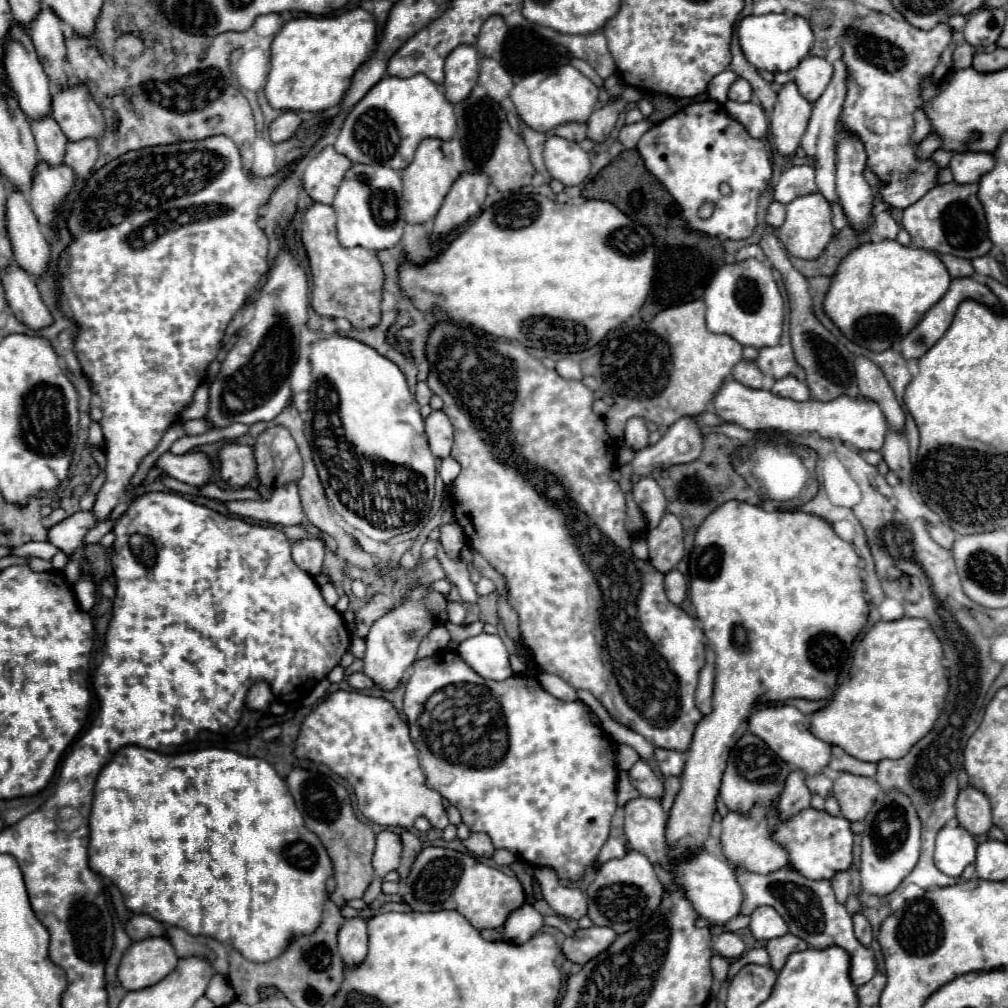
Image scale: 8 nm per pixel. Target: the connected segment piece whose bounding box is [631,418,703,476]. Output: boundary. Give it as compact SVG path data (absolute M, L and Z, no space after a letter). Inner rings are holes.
M681 418L667 428L663 438L639 450L631 462L633 474L649 476L655 468L669 468L673 464L687 464L699 458L703 450L703 432L691 418Z

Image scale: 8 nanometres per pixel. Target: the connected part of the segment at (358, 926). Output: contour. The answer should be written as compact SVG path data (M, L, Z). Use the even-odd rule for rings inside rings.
M361 916L347 918L339 930L339 950L347 968L367 956L367 922Z

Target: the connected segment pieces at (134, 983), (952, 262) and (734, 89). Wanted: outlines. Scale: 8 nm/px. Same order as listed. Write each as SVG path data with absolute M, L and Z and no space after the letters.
M167 938L133 942L117 968L117 978L127 990L141 990L163 980L177 964L177 954Z
M943 254L941 256L941 262L949 270L951 278L961 278L961 276L971 276L973 274L973 266L965 258L957 258L957 256L951 256L951 254Z
M737 78L731 88L729 88L729 100L735 100L735 102L749 102L751 100L751 84L743 78Z

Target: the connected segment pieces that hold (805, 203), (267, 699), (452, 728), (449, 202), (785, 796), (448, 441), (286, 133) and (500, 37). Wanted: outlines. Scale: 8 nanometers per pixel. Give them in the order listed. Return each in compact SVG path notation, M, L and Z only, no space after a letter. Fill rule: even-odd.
M807 194L787 204L787 218L779 228L779 240L793 258L813 260L827 248L827 244L833 238L835 238L835 228L831 222L831 206L823 194Z
M259 680L251 686L245 702L251 710L267 710L273 700L275 700L275 694L273 694L271 686L265 680Z
M445 648L431 658L415 660L415 664L411 666L411 676L407 680L407 690L405 690L405 700L403 700L403 712L409 722L411 740L413 740L415 748L419 750L419 762L427 776L427 786L437 790L443 798L447 798L461 812L463 824L467 824L471 832L485 832L493 840L495 848L505 848L505 850L517 854L521 860L525 860L531 866L553 868L561 880L579 882L587 874L597 872L601 868L597 864L597 858L599 858L603 844L609 838L611 818L617 810L615 746L613 746L613 742L609 742L609 738L605 736L601 727L593 722L591 710L581 700L563 702L563 700L551 696L539 684L539 680L531 678L531 676L511 676L503 682L485 680L477 672L473 672L455 650Z
M463 172L461 178L453 182L441 210L437 212L433 224L433 238L445 236L453 228L467 222L473 214L477 214L485 202L489 184L491 182L489 178L485 178L485 174Z
M793 770L789 774L783 794L779 796L779 802L777 802L781 818L789 818L789 816L809 808L809 802L811 802L811 792L805 784L805 776L801 770Z
M433 410L425 418L425 432L429 438L431 452L439 458L447 458L453 448L453 424L443 410Z
M283 112L277 120L269 124L269 136L273 142L283 142L295 134L299 124L301 118L297 116L297 112Z
M491 16L481 26L481 34L479 34L479 40L477 40L477 50L485 56L491 56L493 52L501 50L507 32L509 32L509 26L505 24L505 20L501 16Z

